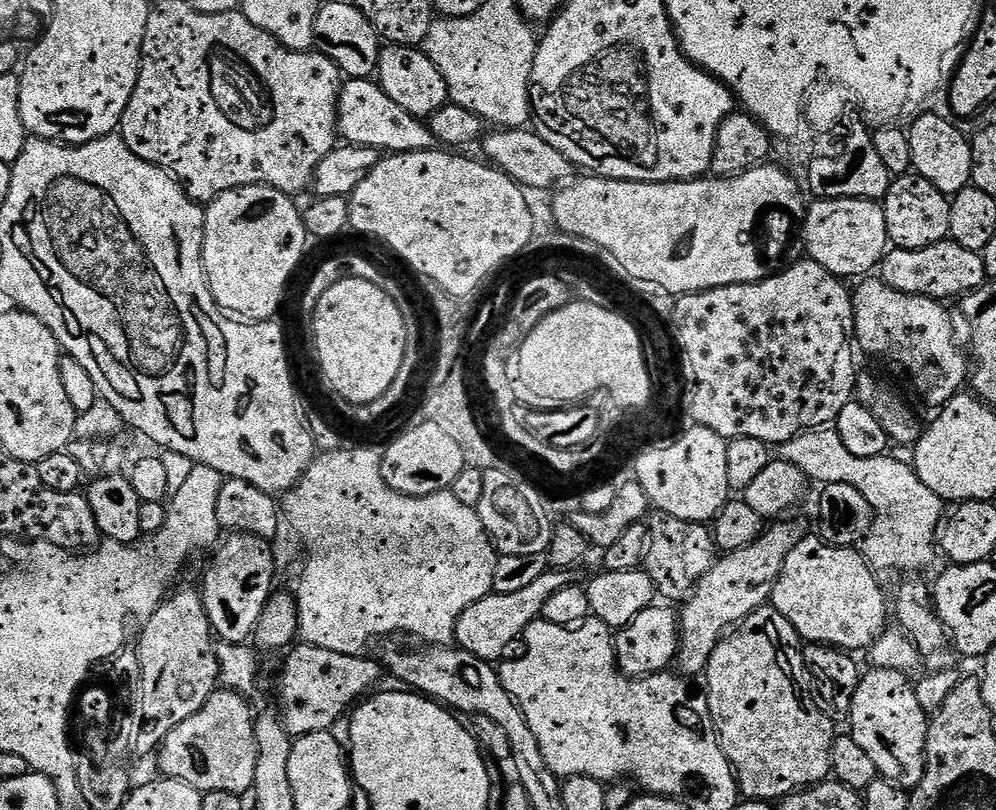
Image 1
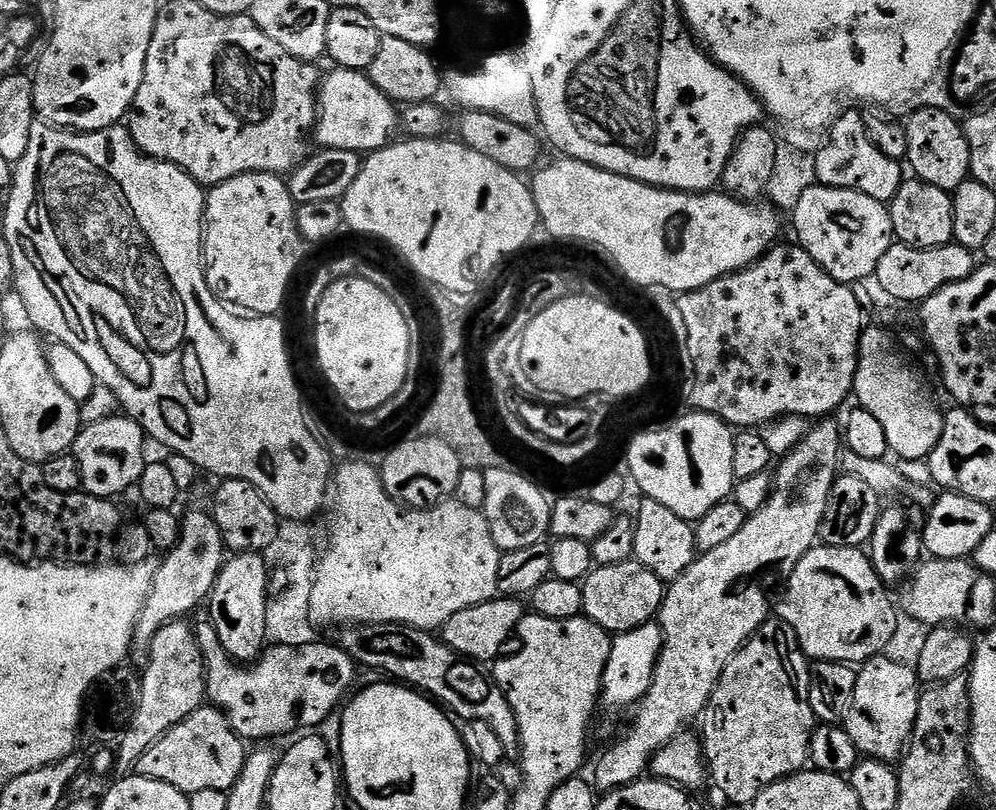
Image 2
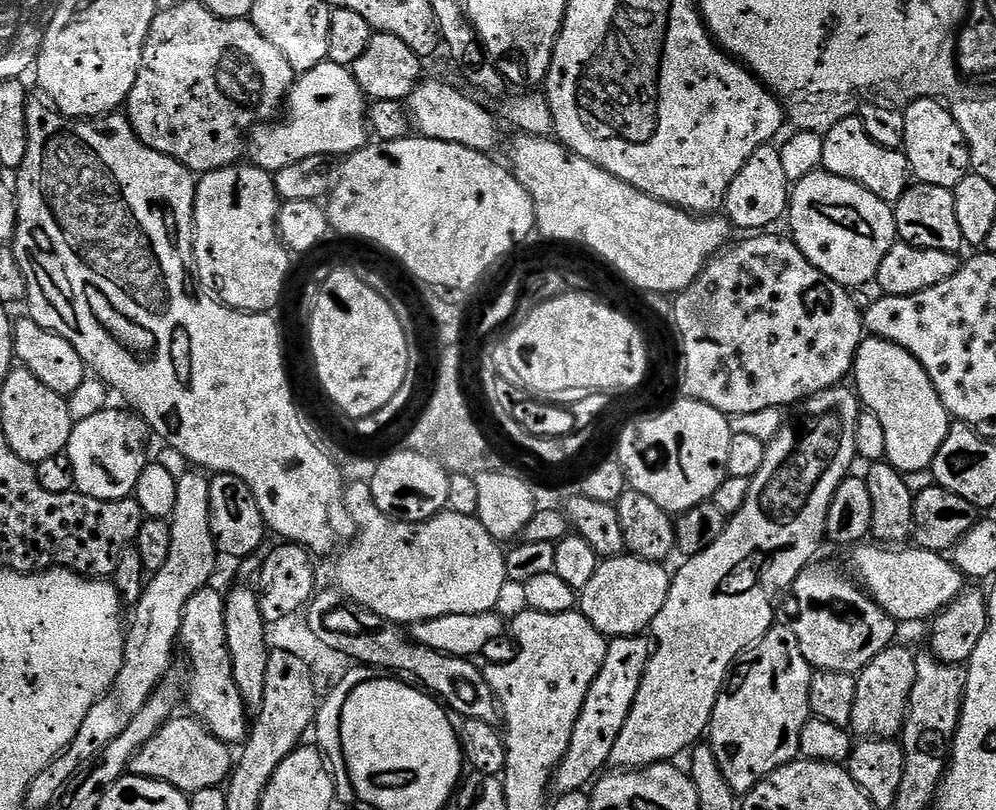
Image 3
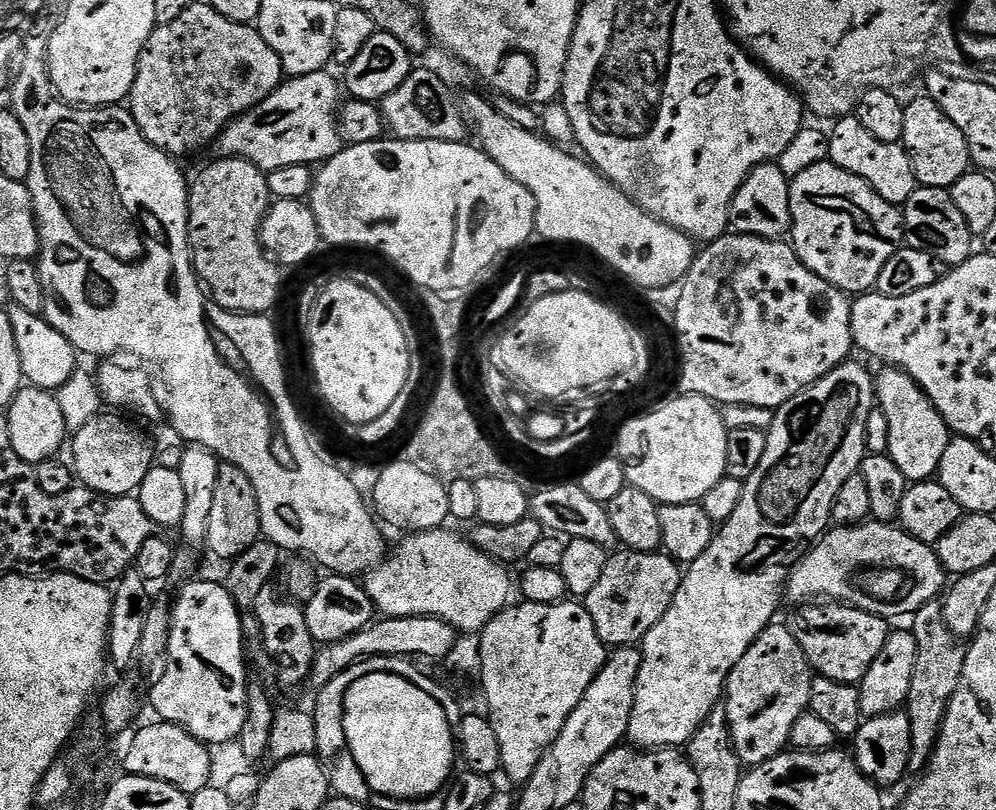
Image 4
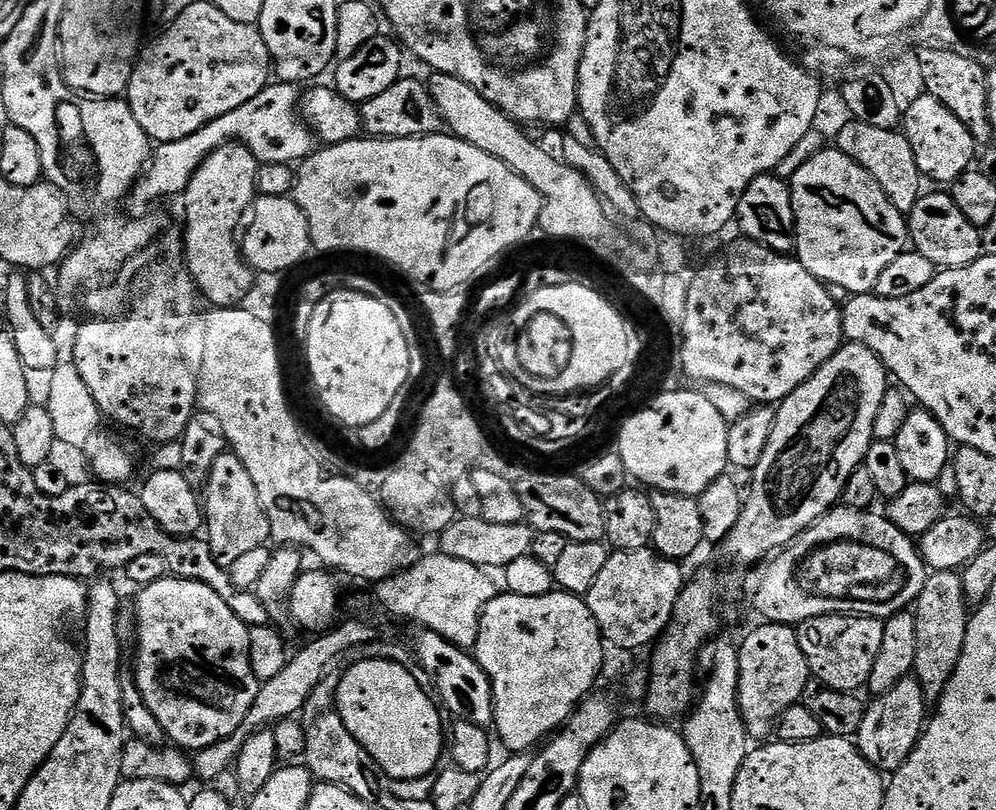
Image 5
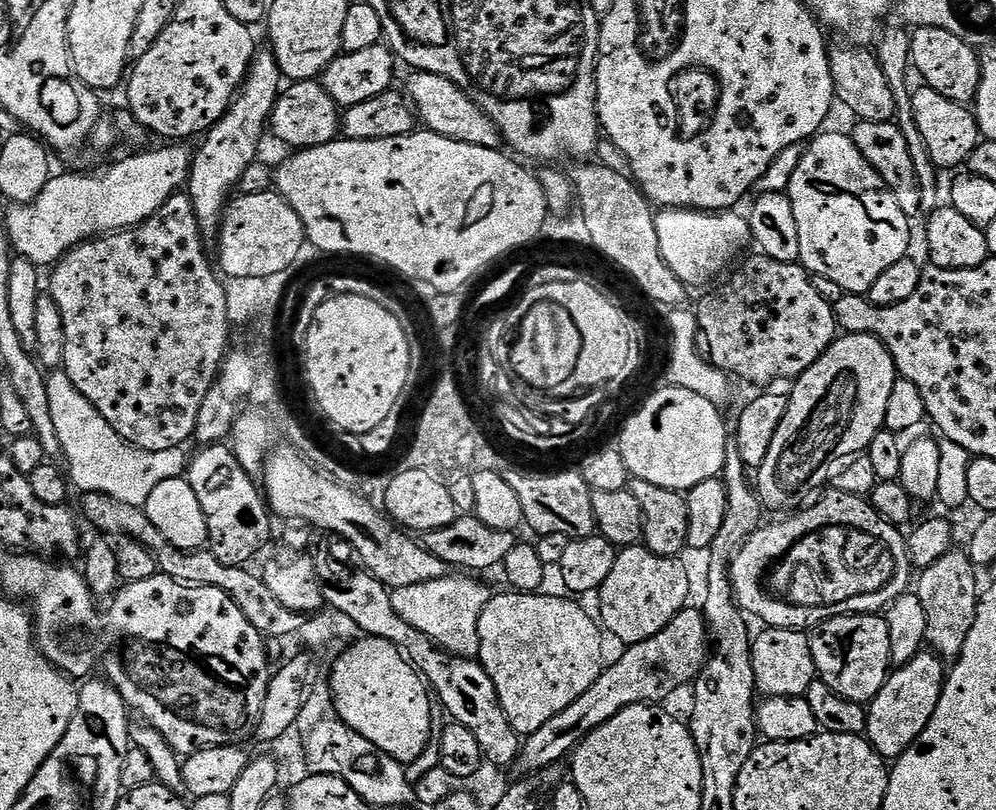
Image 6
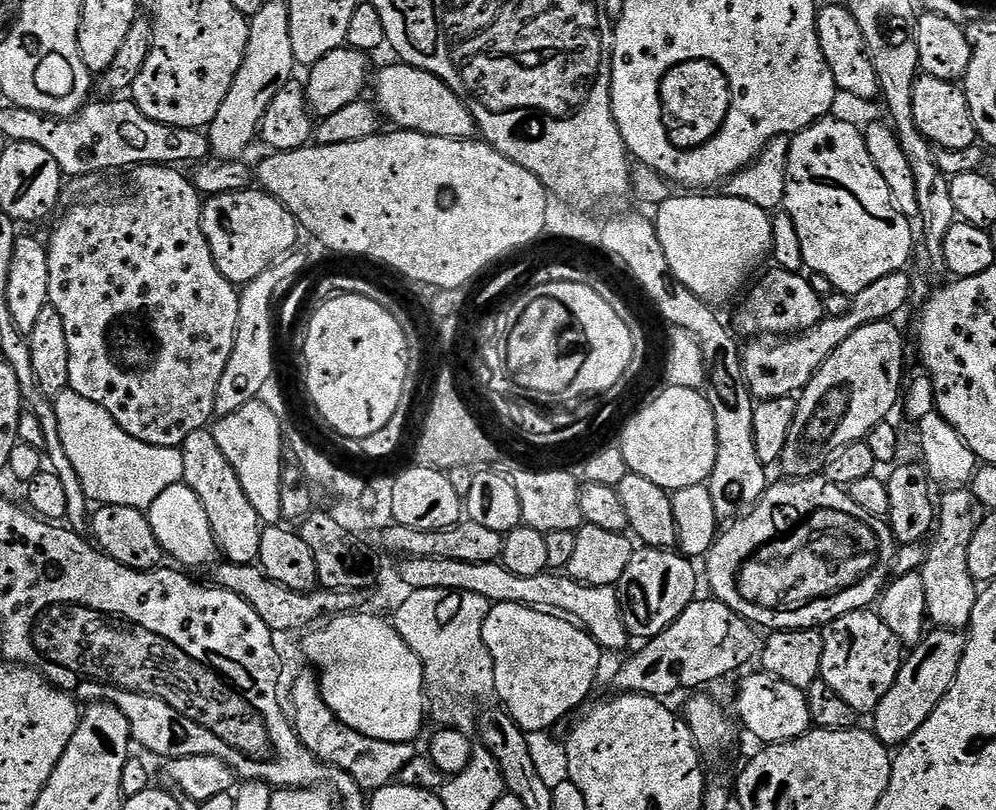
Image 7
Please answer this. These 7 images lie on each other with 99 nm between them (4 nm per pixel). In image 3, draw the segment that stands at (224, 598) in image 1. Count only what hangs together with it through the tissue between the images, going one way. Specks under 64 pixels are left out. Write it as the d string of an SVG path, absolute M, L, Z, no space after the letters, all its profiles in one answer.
M236 588L227 593L224 602L224 621L226 622L226 642L232 659L234 682L238 686L238 694L242 694L242 702L249 713L256 714L262 710L263 694L265 693L266 664L270 649L267 646L267 630L262 611L259 610L259 598L255 591L248 588Z

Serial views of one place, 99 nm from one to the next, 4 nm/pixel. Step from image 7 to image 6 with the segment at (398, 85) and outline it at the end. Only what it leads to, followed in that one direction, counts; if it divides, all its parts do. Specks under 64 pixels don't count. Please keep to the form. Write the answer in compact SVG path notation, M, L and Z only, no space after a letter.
M413 71L408 80L406 95L418 117L419 123L429 132L450 138L454 142L466 142L470 146L500 148L500 129L488 115L467 96L453 80L447 80L433 72Z

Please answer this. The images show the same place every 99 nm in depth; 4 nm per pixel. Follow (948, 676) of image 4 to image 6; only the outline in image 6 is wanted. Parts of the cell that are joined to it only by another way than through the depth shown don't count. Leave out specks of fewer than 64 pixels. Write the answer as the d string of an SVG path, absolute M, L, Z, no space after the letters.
M953 550L938 558L934 566L923 569L915 581L915 594L926 613L926 644L941 661L955 662L962 654L962 646L966 646L966 638L970 638L970 626L974 626L976 617L972 599L978 595L976 572L977 565L967 551Z

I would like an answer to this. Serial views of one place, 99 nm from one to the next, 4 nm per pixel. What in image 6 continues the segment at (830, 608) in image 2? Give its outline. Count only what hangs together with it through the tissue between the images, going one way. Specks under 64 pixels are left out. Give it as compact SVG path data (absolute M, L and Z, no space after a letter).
M853 614L823 620L811 629L816 675L834 694L867 705L882 690L894 665L890 658L890 630L880 614Z

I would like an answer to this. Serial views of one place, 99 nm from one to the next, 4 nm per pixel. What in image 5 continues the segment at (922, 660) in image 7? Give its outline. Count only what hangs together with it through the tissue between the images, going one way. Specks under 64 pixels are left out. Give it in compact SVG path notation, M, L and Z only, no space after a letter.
M914 678L898 682L894 690L875 697L864 710L862 726L854 737L862 758L870 762L882 774L897 772L910 758L924 733L924 726L930 716L930 704L922 694L922 686Z

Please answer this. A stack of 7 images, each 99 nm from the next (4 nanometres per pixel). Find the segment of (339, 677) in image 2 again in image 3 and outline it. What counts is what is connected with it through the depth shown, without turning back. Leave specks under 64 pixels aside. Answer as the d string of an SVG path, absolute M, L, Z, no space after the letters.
M212 586L203 588L201 592L194 594L194 598L190 598L190 602L186 602L180 627L179 643L182 645L182 652L184 648L189 662L192 663L192 673L188 676L187 711L223 744L240 746L249 736L250 716L234 682L232 659L226 642L225 597L219 596L214 589Z

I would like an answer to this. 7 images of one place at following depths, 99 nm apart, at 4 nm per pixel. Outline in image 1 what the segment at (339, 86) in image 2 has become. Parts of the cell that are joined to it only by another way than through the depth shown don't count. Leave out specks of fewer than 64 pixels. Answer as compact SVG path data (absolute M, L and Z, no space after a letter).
M349 79L340 89L340 105L336 108L338 132L347 143L370 146L382 154L430 152L437 147L434 134L421 117L410 114L381 90L375 79Z

